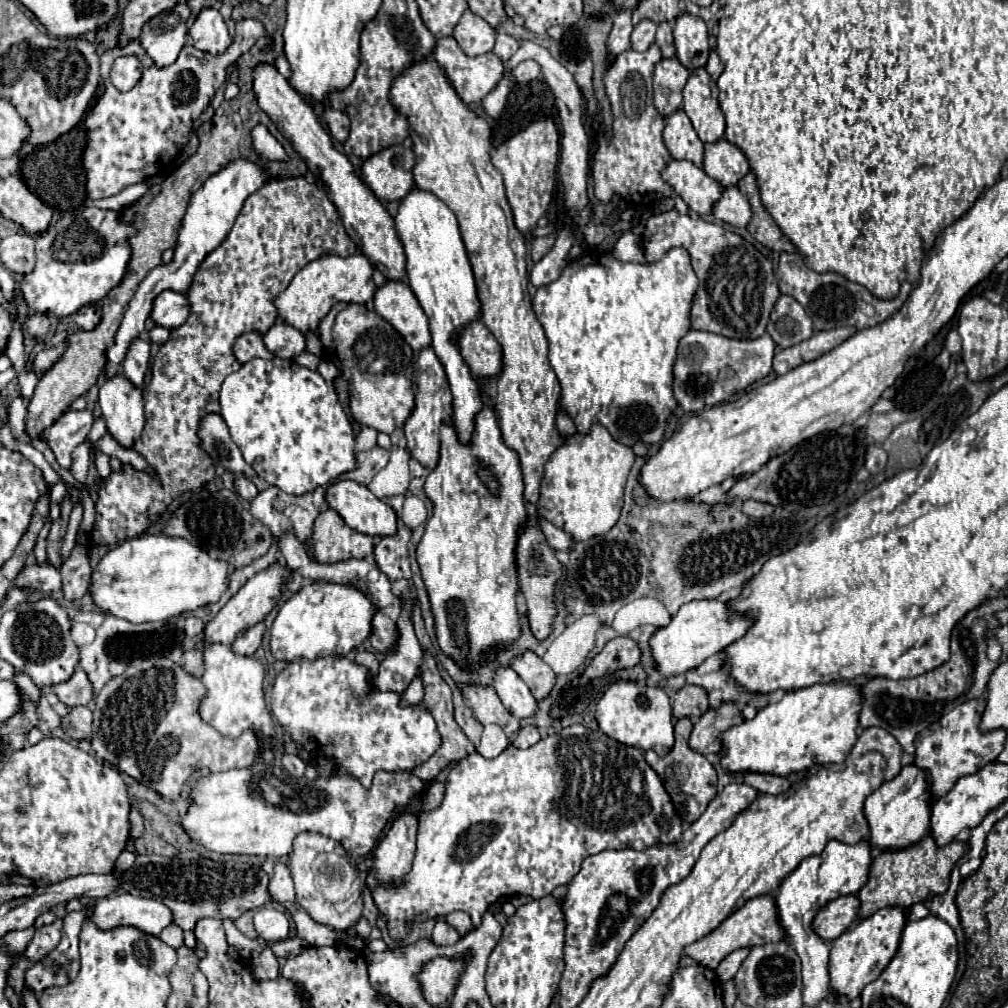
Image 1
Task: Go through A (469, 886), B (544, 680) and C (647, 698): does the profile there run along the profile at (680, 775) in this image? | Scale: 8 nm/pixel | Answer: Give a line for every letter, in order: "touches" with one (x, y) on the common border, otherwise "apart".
A: touches (664, 788)
B: apart
C: touches (670, 749)

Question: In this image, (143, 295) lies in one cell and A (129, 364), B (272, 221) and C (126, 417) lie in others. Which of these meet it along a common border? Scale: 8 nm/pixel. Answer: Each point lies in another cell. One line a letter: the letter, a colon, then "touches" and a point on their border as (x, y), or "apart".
A: touches (126, 351)
B: touches (226, 235)
C: touches (112, 375)

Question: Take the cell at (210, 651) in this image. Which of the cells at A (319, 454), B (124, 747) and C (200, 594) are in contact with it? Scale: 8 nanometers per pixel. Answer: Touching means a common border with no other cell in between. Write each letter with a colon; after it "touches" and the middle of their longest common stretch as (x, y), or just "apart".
A: apart
B: touches (213, 726)
C: apart

